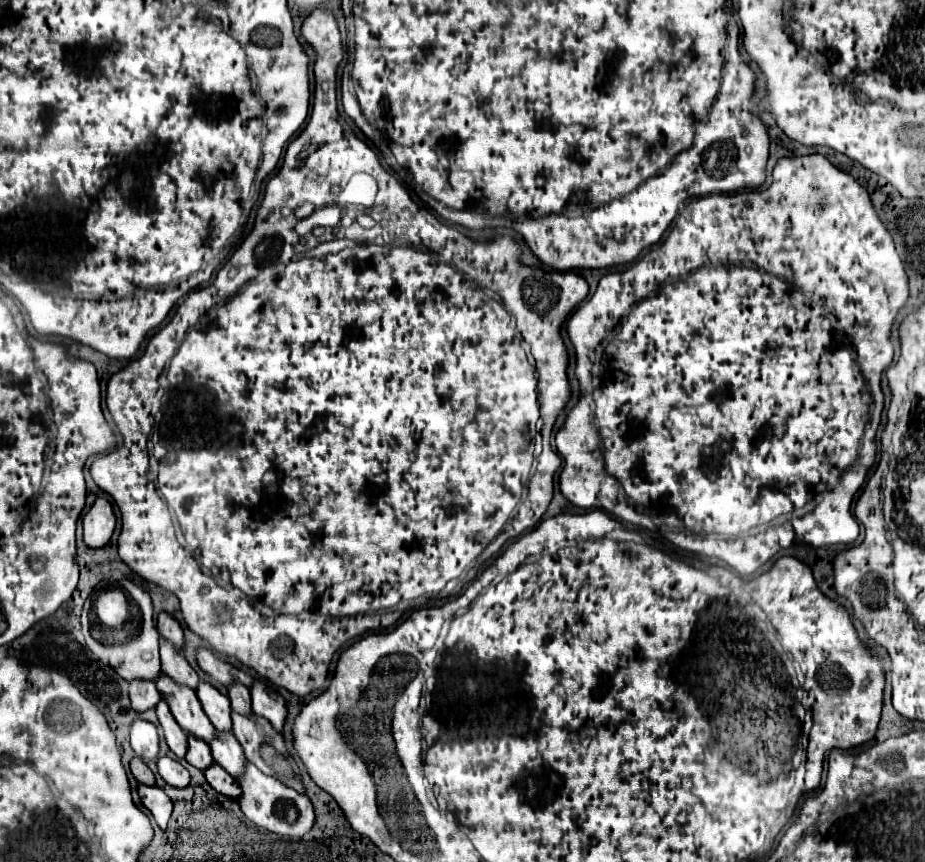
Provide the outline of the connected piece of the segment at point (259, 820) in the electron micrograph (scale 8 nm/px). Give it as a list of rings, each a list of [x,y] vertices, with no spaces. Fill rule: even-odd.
[[[247,764],[245,776],[239,780],[239,784],[243,786],[243,798],[239,800],[239,806],[241,806],[243,814],[257,826],[261,826],[273,834],[289,836],[289,838],[299,838],[313,828],[315,812],[313,812],[313,804],[307,796],[283,786],[279,780],[275,780],[271,776],[265,776],[253,764]]]

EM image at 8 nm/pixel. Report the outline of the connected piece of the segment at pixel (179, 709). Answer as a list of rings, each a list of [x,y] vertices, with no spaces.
[[[161,672],[161,678],[157,682],[157,690],[167,700],[169,708],[171,708],[171,714],[175,716],[177,724],[189,736],[195,736],[195,738],[199,738],[203,742],[211,742],[213,740],[215,726],[211,726],[211,720],[203,712],[201,702],[199,702],[197,694],[191,688],[179,686],[179,684],[171,684],[171,680]]]

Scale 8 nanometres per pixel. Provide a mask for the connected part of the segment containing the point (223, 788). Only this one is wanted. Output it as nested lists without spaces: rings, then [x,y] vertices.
[[[213,764],[207,772],[205,772],[207,782],[223,796],[229,796],[233,800],[241,798],[241,786],[235,782],[235,778],[231,778],[219,764]]]

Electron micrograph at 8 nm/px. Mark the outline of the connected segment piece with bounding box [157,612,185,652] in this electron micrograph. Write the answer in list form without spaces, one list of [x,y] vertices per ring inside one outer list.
[[[167,612],[159,614],[159,618],[157,618],[157,630],[159,630],[161,638],[165,638],[167,642],[171,642],[177,652],[183,652],[183,644],[185,644],[183,630],[181,630],[179,622],[173,620]]]

